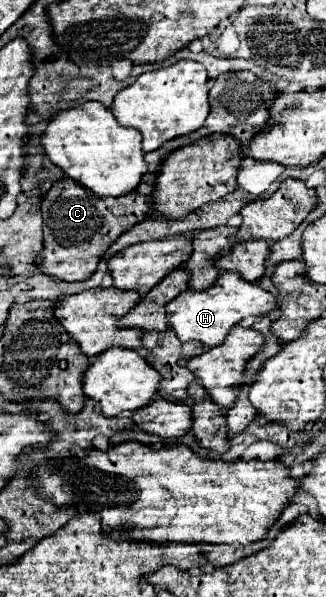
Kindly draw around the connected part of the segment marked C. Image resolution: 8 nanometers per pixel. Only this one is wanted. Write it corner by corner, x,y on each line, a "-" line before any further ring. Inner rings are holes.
209,128
207,132
201,130
201,132
193,132
189,134
187,138
175,138
175,140
169,140
161,150
155,150
155,152
149,152
145,154
145,160
149,164
149,172
143,176
139,188
127,196
119,196
119,198
101,198
97,194
93,194
91,190
87,190
85,186
81,184
75,184
75,180
71,178
65,178
63,182
59,182
59,186
51,188
45,196
45,202
43,202
43,220
45,220
45,228
43,228
43,234
45,234
45,248
43,252
39,254
39,258
43,260
39,264
39,268
53,276
53,278
59,278
59,280
65,280
65,282
79,282
79,280
87,280
95,270
97,270
97,264
99,260
103,258
103,254
107,252
107,248
123,234
127,232
129,228
133,228
135,224
143,222
149,214
151,204
153,202
145,202
145,198
151,196
153,192
153,182
157,178
157,172
161,170
161,164
165,162
167,154
171,154
173,150
185,146
185,144
191,144
203,136
209,136
-
57,234
67,234
71,236
73,244
71,246
63,246
57,238

